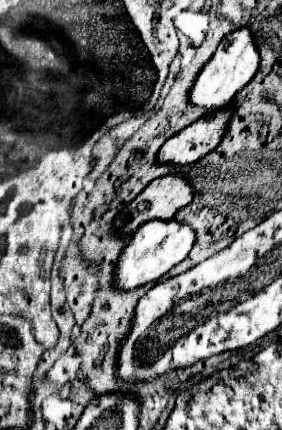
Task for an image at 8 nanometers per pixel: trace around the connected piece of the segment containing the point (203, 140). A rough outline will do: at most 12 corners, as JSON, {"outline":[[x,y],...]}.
{"outline":[[229,110],[207,114],[161,146],[157,162],[185,166],[221,142]]}

